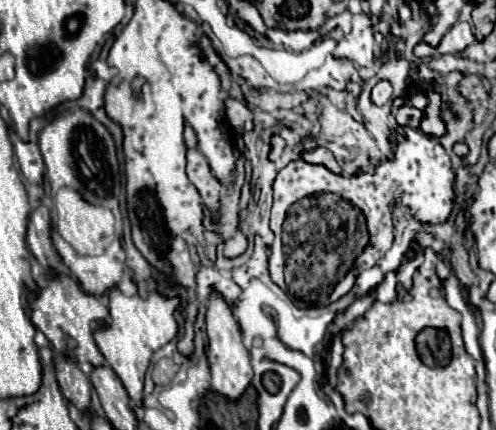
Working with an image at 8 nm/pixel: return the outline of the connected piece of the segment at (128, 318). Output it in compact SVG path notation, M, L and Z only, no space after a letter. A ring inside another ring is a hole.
M145 279L139 287L139 293L127 297L119 287L109 289L109 323L103 323L95 329L93 337L107 365L117 373L127 389L129 397L141 405L143 395L143 377L149 367L151 355L169 343L177 335L177 321L173 317L175 309L180 305L178 299L163 297L157 289L155 279Z

